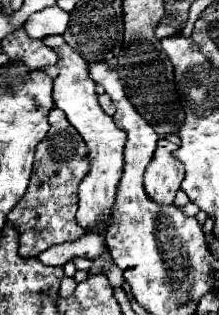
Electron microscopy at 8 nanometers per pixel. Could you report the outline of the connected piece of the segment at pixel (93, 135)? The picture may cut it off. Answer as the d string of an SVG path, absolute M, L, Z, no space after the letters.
M49 35L43 39L43 43L59 55L57 69L59 75L55 79L55 107L61 109L69 123L79 131L79 135L85 139L85 145L89 149L89 173L83 177L79 183L79 209L77 209L77 223L87 231L87 233L97 233L105 235L111 221L113 221L113 209L115 209L115 195L117 195L117 185L123 173L123 163L125 163L125 131L117 129L113 119L99 107L97 103L97 93L95 93L95 81L89 77L89 65L83 61L79 53L75 53L63 39L63 35Z

